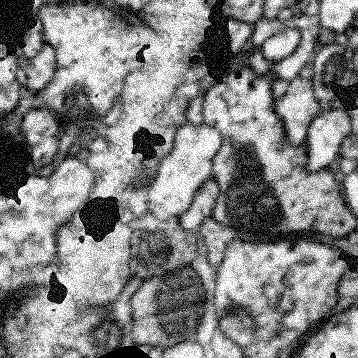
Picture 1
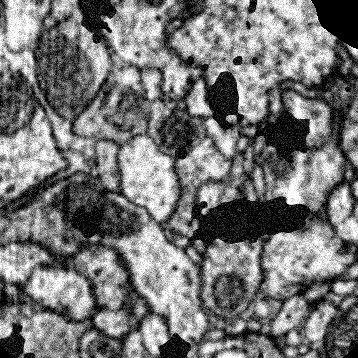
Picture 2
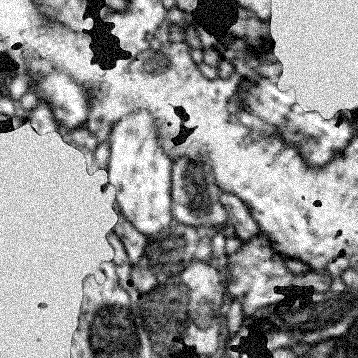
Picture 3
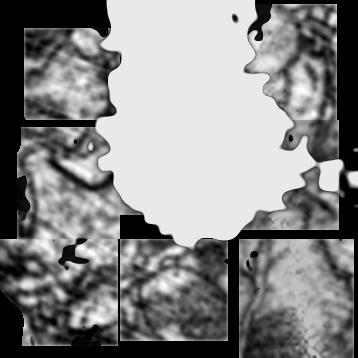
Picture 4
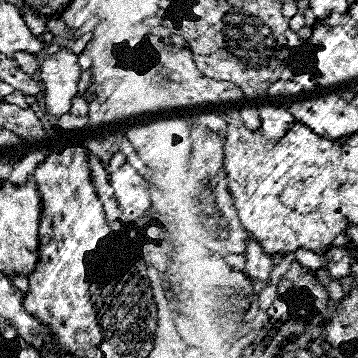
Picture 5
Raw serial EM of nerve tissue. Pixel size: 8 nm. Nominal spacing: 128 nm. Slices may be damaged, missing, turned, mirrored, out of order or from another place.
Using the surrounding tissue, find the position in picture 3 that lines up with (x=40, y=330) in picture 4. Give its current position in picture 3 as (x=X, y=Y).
(x=353, y=292)

